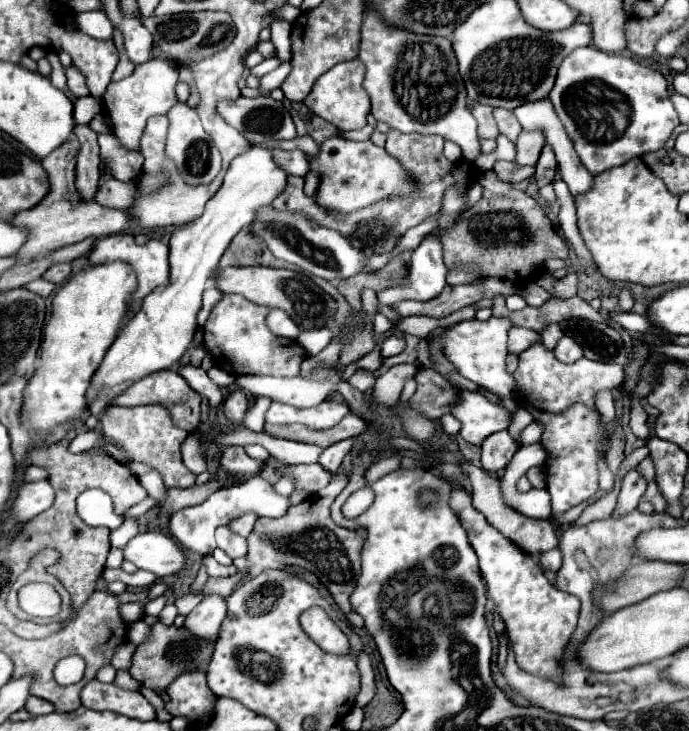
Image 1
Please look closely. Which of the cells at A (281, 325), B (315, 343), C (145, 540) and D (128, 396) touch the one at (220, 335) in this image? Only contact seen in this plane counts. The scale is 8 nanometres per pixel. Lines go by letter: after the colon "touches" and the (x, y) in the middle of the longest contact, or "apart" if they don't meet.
A: touches (272, 331)
B: touches (301, 345)
C: apart
D: apart

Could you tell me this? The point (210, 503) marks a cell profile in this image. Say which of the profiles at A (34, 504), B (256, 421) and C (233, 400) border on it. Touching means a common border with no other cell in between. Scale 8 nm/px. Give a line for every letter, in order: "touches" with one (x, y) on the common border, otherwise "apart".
A: apart
B: apart
C: apart

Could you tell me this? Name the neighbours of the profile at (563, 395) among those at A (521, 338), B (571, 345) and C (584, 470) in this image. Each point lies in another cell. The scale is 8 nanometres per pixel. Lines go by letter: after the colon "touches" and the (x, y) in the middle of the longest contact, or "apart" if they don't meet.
A: touches (529, 346)
B: touches (562, 361)
C: touches (563, 410)

